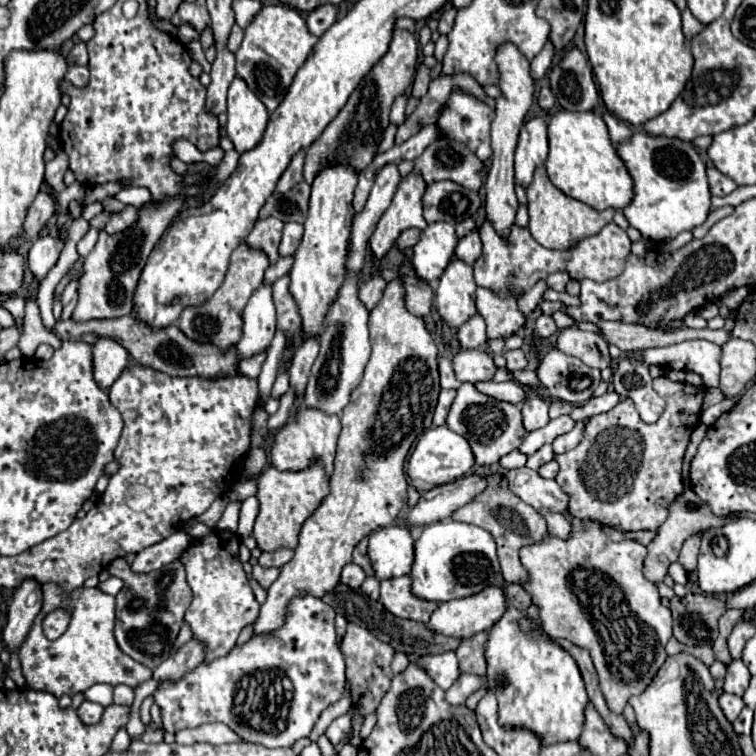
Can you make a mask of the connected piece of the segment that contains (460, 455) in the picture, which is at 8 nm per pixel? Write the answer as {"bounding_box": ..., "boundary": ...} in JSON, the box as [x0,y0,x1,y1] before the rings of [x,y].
{"bounding_box":[408,425,474,485],"boundary":[[[446,425],[430,427],[420,435],[420,439],[414,445],[414,451],[408,459],[408,477],[426,481],[430,485],[444,485],[464,477],[472,467],[474,467],[474,453],[462,435],[450,431]]]}

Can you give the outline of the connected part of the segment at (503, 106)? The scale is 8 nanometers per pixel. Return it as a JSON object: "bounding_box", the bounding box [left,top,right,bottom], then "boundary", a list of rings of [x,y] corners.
{"bounding_box":[484,43,534,237],"boundary":[[[502,43],[496,51],[496,65],[498,65],[498,87],[500,95],[496,97],[496,117],[492,121],[492,167],[486,177],[486,199],[484,211],[486,221],[498,231],[498,235],[508,237],[510,227],[514,225],[514,217],[518,211],[518,199],[514,193],[514,151],[518,143],[520,127],[524,125],[524,117],[534,101],[534,79],[530,75],[530,61],[514,47],[512,43]]]}

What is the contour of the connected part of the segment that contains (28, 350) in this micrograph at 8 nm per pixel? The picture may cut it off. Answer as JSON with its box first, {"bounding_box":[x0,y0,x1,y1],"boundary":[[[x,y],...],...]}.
{"bounding_box":[18,301,60,357],"boundary":[[[26,301],[24,331],[22,331],[18,349],[20,349],[20,353],[22,353],[24,357],[34,357],[36,345],[40,345],[40,343],[48,343],[48,345],[52,345],[54,349],[60,347],[60,339],[58,339],[52,331],[46,331],[46,329],[44,329],[36,301]]]}

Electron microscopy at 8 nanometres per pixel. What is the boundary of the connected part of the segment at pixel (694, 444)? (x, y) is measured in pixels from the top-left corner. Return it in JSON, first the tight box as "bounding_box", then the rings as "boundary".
{"bounding_box":[644,423,736,583],"boundary":[[[700,423],[700,425],[692,431],[688,449],[686,449],[686,453],[684,453],[684,465],[682,465],[684,491],[682,491],[682,495],[678,495],[678,499],[674,499],[674,503],[670,503],[670,507],[668,507],[668,519],[656,529],[656,535],[654,535],[654,539],[652,539],[650,545],[648,545],[648,555],[646,555],[646,561],[644,561],[644,575],[646,575],[650,581],[654,581],[654,583],[658,583],[658,581],[662,581],[662,579],[666,577],[668,567],[678,559],[678,551],[680,551],[680,547],[682,547],[682,543],[684,543],[686,539],[690,539],[690,537],[696,535],[696,533],[704,533],[704,531],[708,531],[708,529],[722,527],[726,521],[732,521],[732,519],[736,517],[736,515],[714,515],[714,513],[710,511],[710,507],[706,507],[706,503],[702,503],[702,501],[698,499],[698,495],[694,495],[694,491],[690,489],[690,483],[688,483],[690,461],[692,461],[692,457],[696,455],[698,445],[702,443],[706,431],[708,431],[708,427],[706,427],[704,423]]]}

